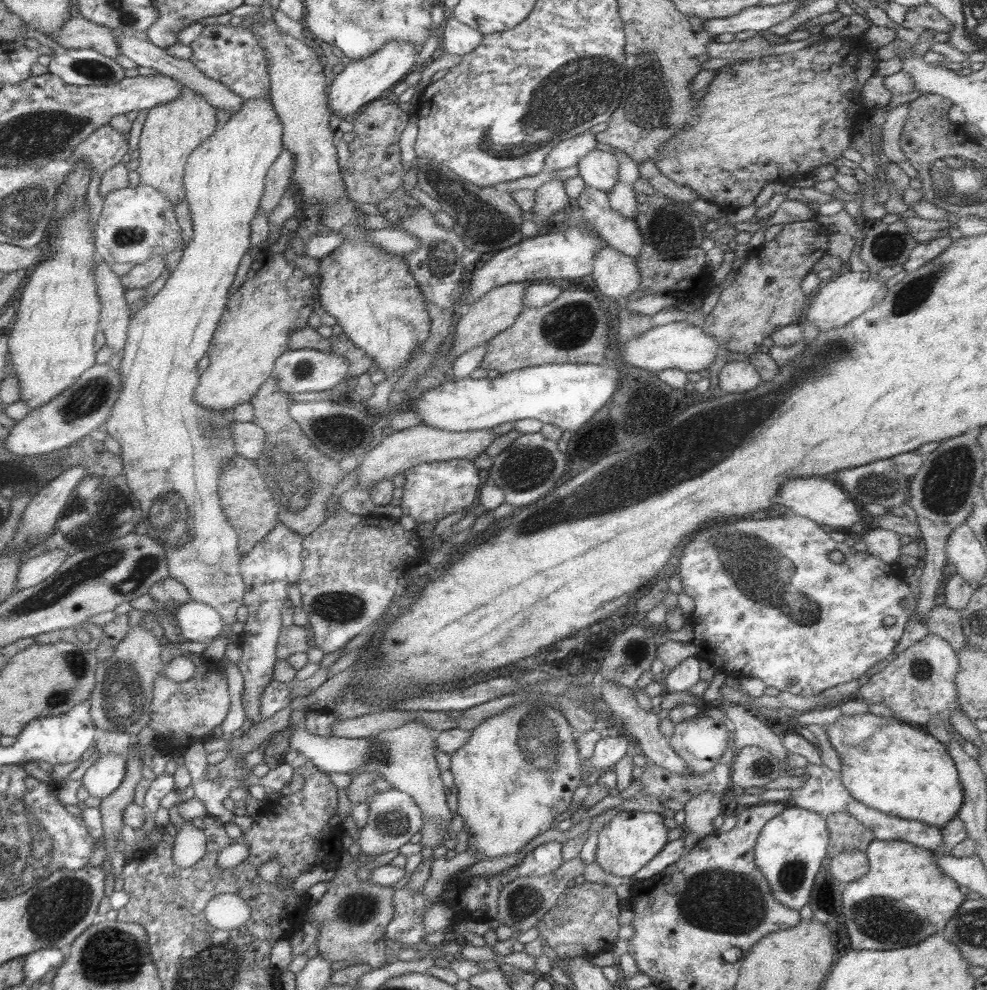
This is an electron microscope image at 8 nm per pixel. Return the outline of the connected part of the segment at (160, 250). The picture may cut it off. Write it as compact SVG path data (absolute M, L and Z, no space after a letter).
M142 183L132 188L130 185L117 188L106 195L94 234L97 257L108 264L138 265L148 263L156 256L166 258L184 242L175 214L175 205L172 205L168 198L164 198L159 190Z

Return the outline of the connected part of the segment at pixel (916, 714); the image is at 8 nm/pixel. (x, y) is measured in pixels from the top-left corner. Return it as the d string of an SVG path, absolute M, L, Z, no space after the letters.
M928 633L898 654L882 671L870 676L857 697L868 705L882 703L896 718L923 727L932 718L949 721L952 712L962 710L956 687L958 667L959 658L954 647L941 636Z

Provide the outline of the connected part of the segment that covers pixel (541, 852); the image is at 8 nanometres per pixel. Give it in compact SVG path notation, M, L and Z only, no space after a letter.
M557 841L540 844L525 856L521 864L506 869L506 878L512 882L516 878L525 876L544 876L554 873L564 863L561 855L562 847L563 844Z

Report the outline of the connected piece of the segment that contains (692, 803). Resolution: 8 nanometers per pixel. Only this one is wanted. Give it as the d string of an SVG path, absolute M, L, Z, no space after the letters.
M704 791L686 802L683 808L685 810L684 825L698 841L717 831L714 827L714 819L718 814L722 814L723 805L720 796L720 793Z

